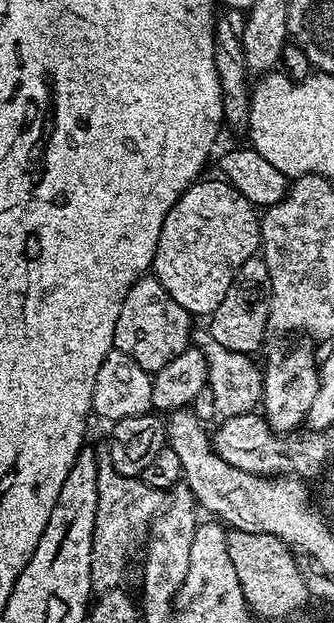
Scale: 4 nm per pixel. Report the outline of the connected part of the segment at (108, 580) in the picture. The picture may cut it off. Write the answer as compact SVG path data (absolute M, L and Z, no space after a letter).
M103 476L103 488L97 488L97 492L103 492L103 500L97 498L97 514L95 519L99 521L99 532L93 530L93 550L91 551L91 586L96 593L111 592L120 587L127 576L127 567L135 556L135 551L144 547L147 539L147 530L151 521L163 511L165 507L165 492L161 488L150 488L141 478L133 476Z

